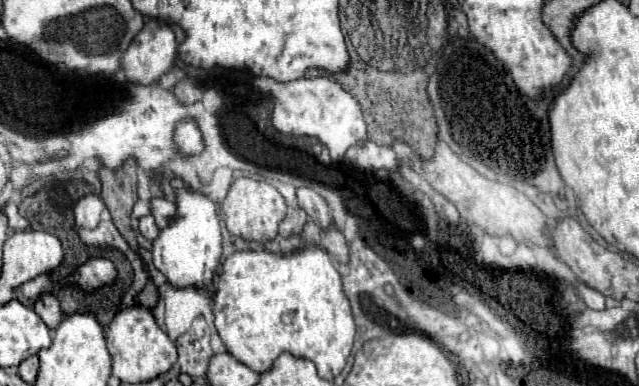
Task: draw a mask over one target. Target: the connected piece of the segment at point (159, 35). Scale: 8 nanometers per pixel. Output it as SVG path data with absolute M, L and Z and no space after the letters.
M159 18L145 22L121 58L129 82L153 84L175 66L177 40L171 26Z

